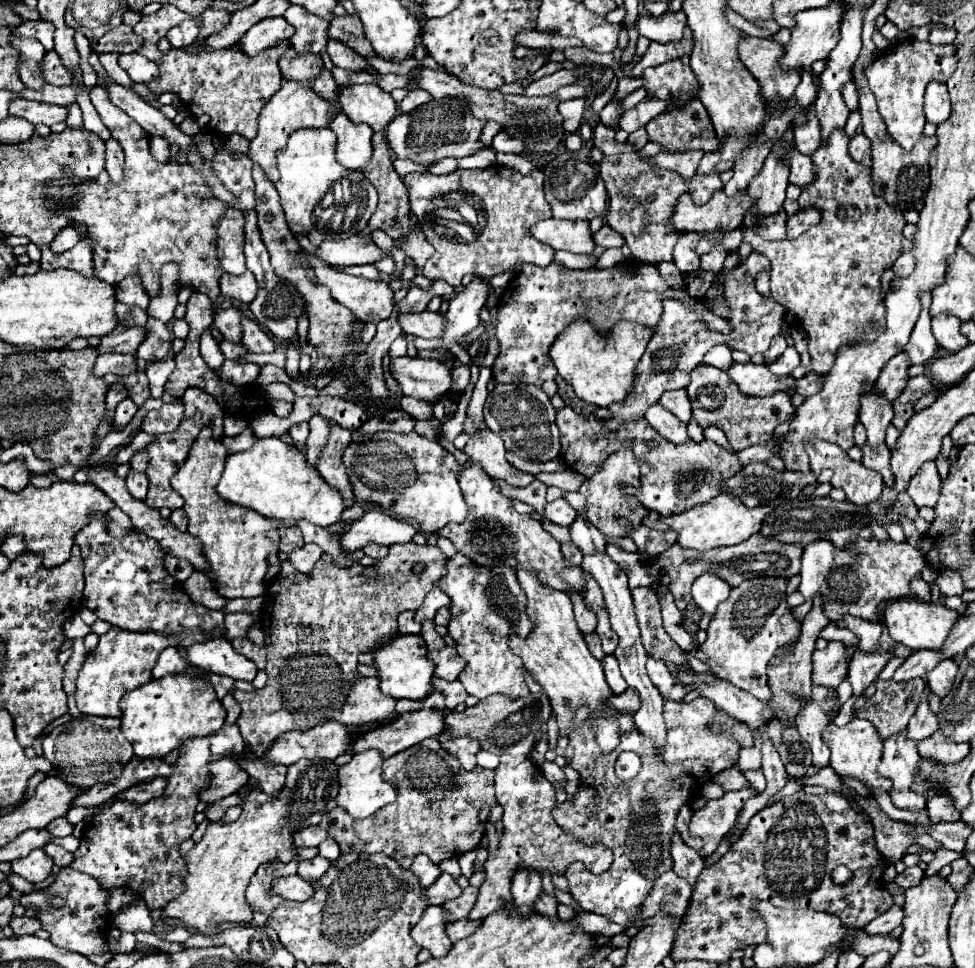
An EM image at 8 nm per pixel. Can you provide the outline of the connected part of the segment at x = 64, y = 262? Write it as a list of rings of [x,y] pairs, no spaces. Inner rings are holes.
[[[80,241],[72,249],[64,253],[54,253],[50,245],[42,247],[42,258],[40,267],[44,270],[51,271],[58,268],[76,269],[84,277],[94,277],[94,261],[92,261],[92,251],[90,251],[90,241]]]

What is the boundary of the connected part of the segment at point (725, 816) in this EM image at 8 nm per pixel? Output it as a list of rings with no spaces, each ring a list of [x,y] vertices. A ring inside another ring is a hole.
[[[746,785],[738,791],[728,791],[722,799],[708,801],[702,809],[694,811],[690,833],[698,835],[704,841],[704,847],[700,851],[702,857],[708,857],[718,849],[724,835],[734,827],[740,809],[754,795],[758,795],[758,791],[752,785]]]

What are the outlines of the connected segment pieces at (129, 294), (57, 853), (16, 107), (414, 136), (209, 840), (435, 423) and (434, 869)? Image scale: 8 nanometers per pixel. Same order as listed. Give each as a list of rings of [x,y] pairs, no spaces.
[[[126,277],[116,285],[116,295],[120,299],[120,303],[130,303],[130,305],[138,305],[142,309],[148,307],[150,297],[146,295],[142,283],[136,283],[136,277]]]
[[[48,843],[44,847],[44,851],[54,859],[54,865],[58,865],[58,867],[68,867],[74,861],[74,855],[72,853],[64,851],[60,845],[54,845],[54,843]]]
[[[14,99],[10,103],[10,115],[18,115],[28,119],[32,125],[44,123],[52,127],[54,123],[62,123],[68,119],[68,107],[60,105],[46,105],[46,103],[34,103],[26,99]]]
[[[444,97],[444,99],[430,99],[422,107],[414,109],[412,113],[398,115],[386,129],[386,139],[390,149],[400,159],[412,159],[416,163],[430,163],[444,157],[462,159],[470,157],[476,151],[486,149],[480,141],[482,129],[486,121],[480,121],[472,115],[470,105],[462,97]]]
[[[296,763],[288,771],[286,787],[282,789],[280,799],[274,799],[260,789],[254,789],[246,795],[242,805],[242,815],[236,823],[222,825],[212,823],[202,837],[200,843],[194,845],[192,851],[184,855],[188,877],[184,877],[184,893],[172,899],[166,909],[162,909],[162,917],[178,919],[184,923],[186,931],[192,935],[208,935],[216,937],[218,925],[228,923],[246,923],[252,921],[252,909],[246,903],[244,891],[250,883],[250,877],[256,869],[266,863],[280,859],[288,863],[296,857],[292,835],[296,833],[294,821],[298,829],[308,825],[318,825],[326,811],[336,807],[338,795],[338,767],[330,763]]]
[[[414,419],[414,421],[416,421],[414,431],[416,431],[418,435],[428,437],[428,439],[438,439],[436,427],[440,427],[440,425],[442,425],[442,421],[438,421],[438,419],[430,419],[430,421],[418,421],[418,419]]]
[[[416,855],[414,857],[414,863],[412,863],[412,867],[410,867],[418,877],[420,877],[420,883],[422,883],[422,887],[430,887],[438,877],[440,877],[440,869],[438,869],[438,865],[434,865],[426,855]]]

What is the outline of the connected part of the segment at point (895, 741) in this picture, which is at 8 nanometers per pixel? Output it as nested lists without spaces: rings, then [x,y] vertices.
[[[906,729],[898,735],[892,735],[890,739],[884,739],[882,749],[882,761],[878,765],[878,771],[892,779],[890,797],[896,807],[906,807],[910,811],[922,811],[926,809],[926,801],[910,791],[910,785],[914,783],[914,775],[918,771],[918,749],[916,741],[906,737]]]

